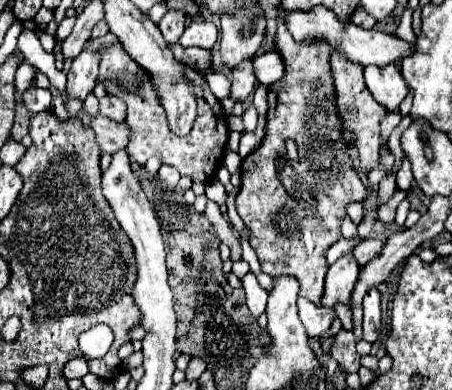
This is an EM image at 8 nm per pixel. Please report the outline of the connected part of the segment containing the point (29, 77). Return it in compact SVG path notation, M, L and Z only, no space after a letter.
M22 62L16 72L16 94L22 96L24 90L28 90L32 86L34 78L36 78L36 68L30 66L28 62Z

